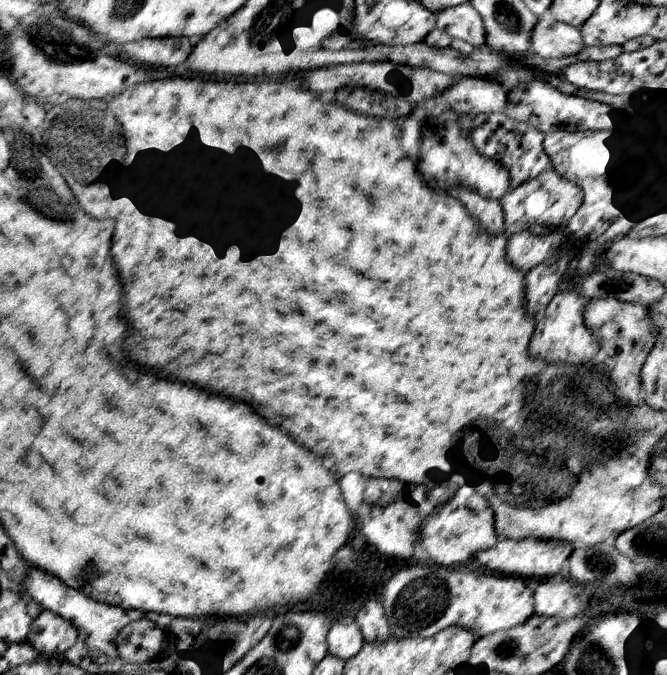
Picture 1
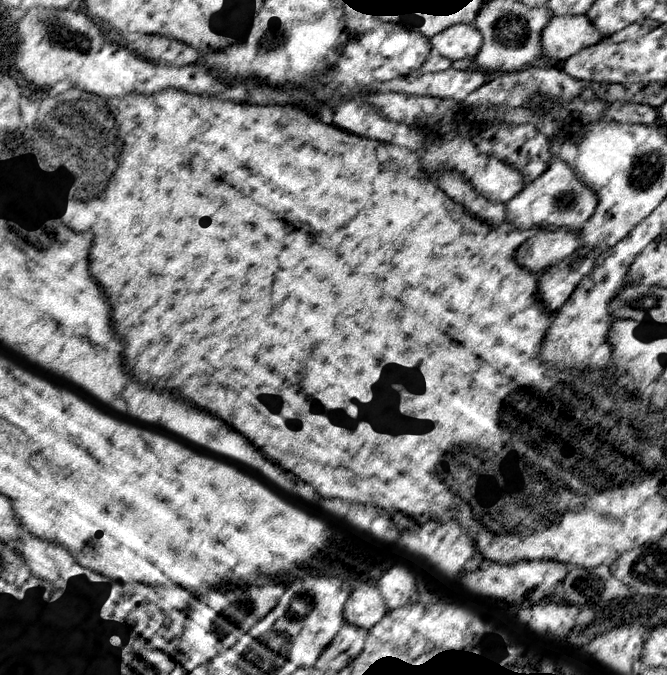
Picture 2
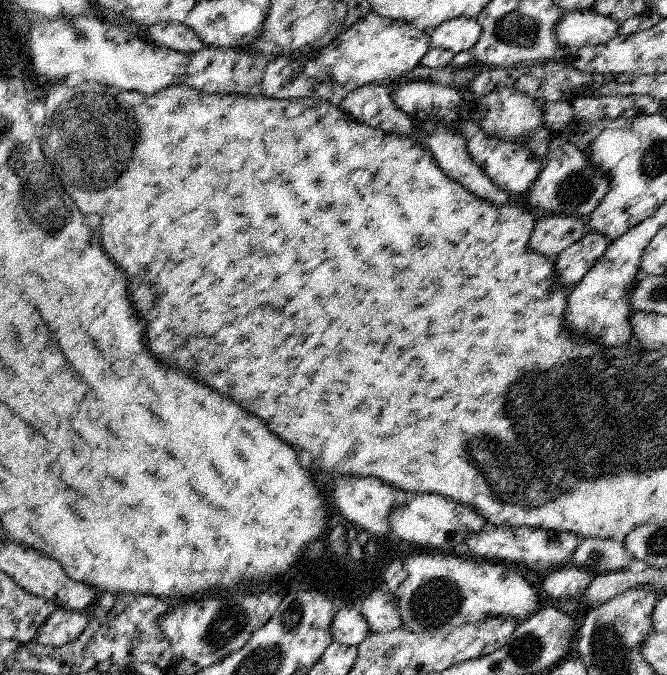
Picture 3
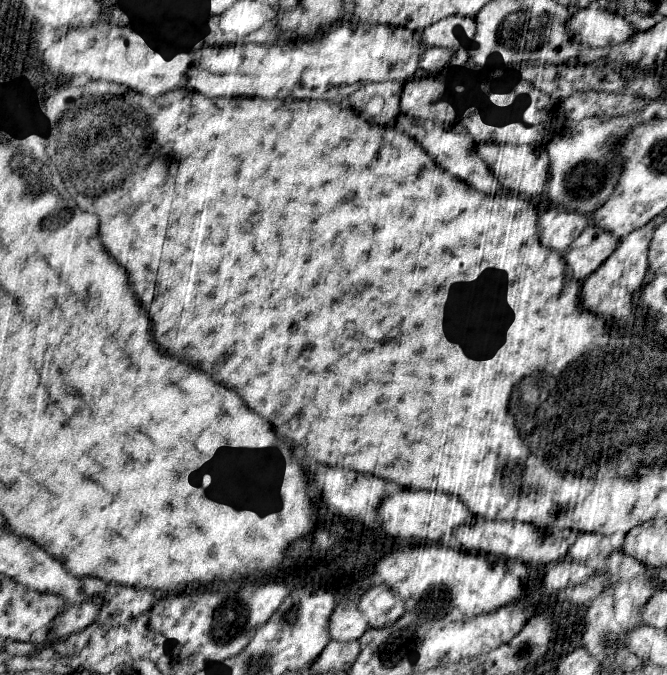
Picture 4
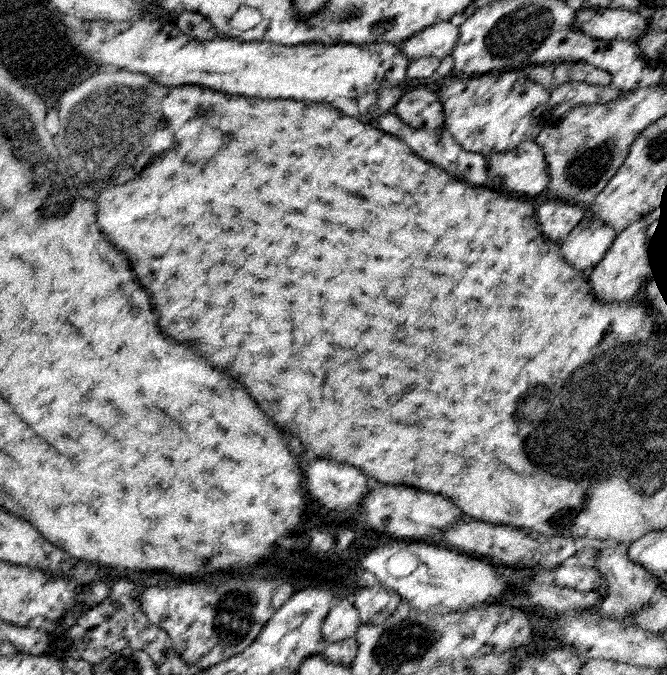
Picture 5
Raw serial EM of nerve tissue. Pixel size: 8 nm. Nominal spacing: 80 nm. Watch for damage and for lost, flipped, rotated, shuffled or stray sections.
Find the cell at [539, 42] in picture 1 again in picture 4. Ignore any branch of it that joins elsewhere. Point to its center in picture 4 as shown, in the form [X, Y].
[595, 27]

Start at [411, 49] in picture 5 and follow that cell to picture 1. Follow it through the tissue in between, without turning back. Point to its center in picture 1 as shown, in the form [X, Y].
[466, 24]

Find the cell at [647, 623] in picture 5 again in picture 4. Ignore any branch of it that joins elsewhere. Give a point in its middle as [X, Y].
[663, 610]

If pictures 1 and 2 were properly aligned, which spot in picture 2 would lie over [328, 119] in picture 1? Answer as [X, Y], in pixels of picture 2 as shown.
[322, 143]

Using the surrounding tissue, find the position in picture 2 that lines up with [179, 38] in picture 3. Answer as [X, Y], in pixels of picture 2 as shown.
[174, 46]

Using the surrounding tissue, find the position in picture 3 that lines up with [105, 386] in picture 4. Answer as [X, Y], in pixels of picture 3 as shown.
[105, 386]

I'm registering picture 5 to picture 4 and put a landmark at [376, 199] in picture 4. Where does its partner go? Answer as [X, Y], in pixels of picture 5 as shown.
[375, 202]

